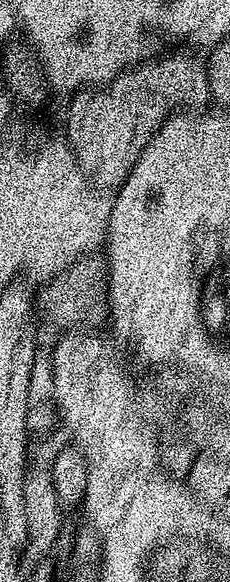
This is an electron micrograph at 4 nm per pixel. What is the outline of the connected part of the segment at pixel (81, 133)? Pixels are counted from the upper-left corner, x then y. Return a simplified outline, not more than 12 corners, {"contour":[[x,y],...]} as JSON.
{"contour":[[157,55],[69,99],[66,139],[122,187],[169,116],[209,103],[208,70]]}

